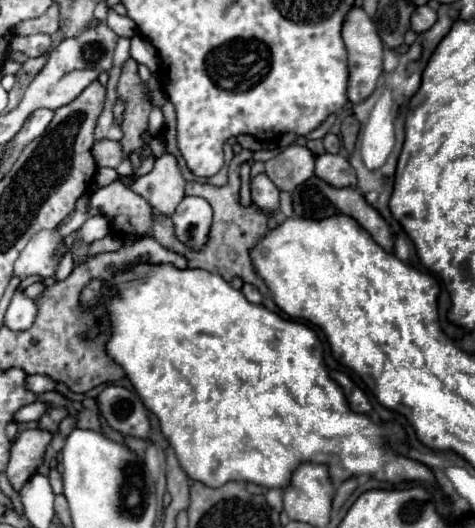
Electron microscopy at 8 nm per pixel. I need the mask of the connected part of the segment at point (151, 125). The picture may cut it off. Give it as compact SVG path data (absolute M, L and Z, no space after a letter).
M154 108L152 114L150 114L150 122L148 122L148 130L150 130L152 136L156 136L156 134L160 132L162 122L164 122L164 118L162 118L162 110L160 110L160 108Z

